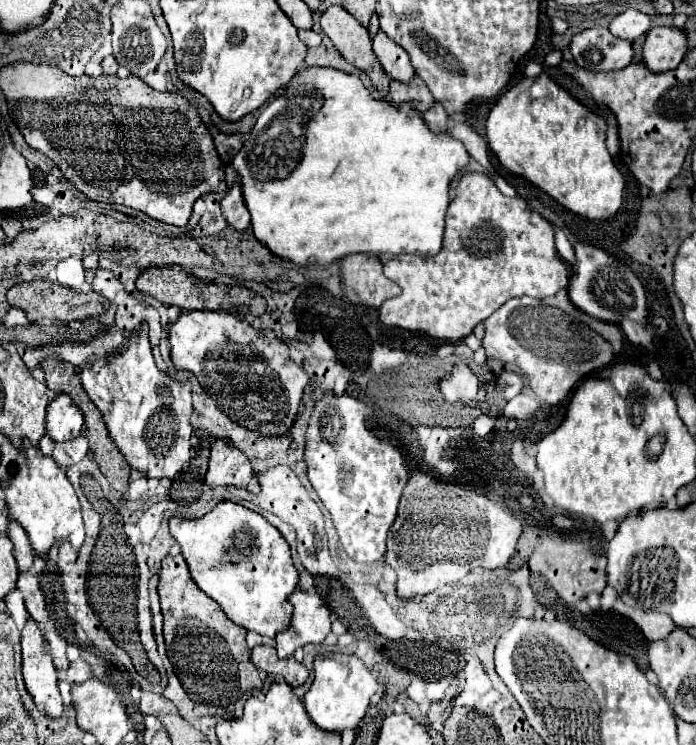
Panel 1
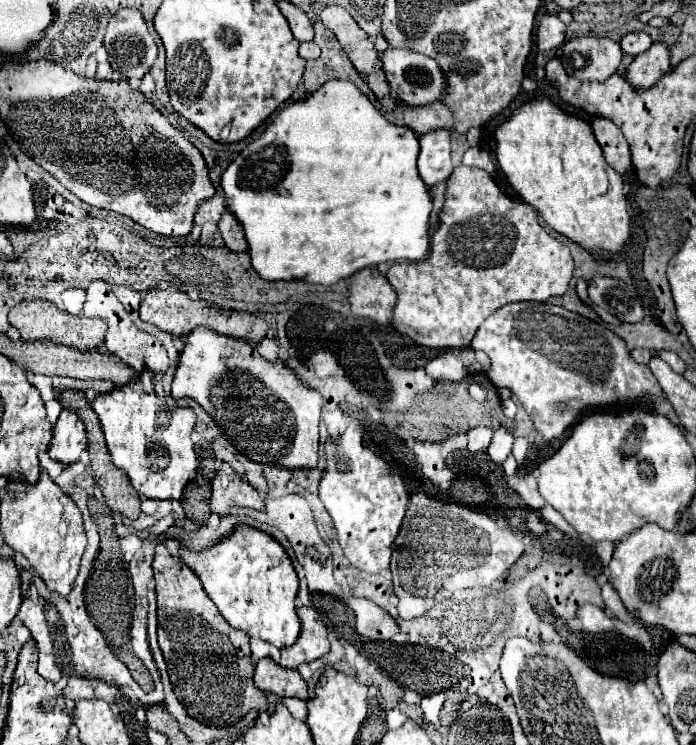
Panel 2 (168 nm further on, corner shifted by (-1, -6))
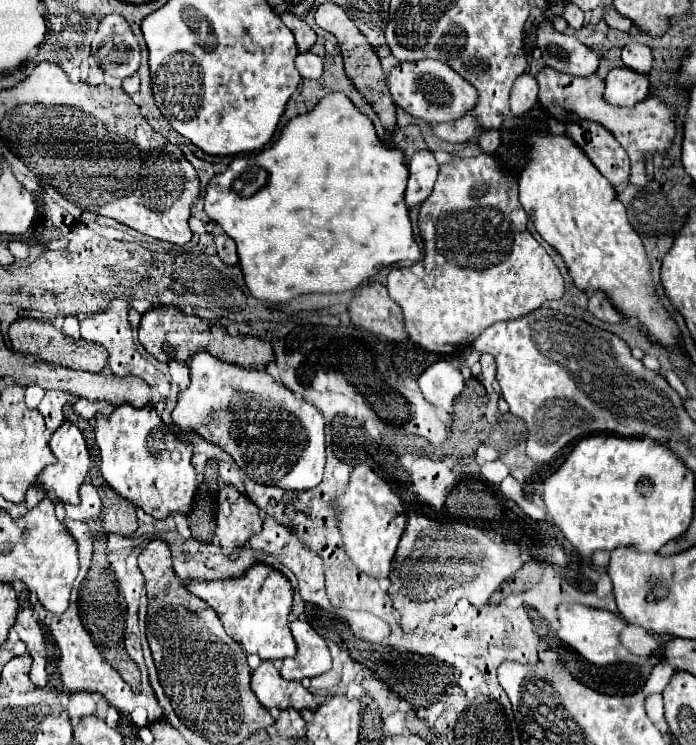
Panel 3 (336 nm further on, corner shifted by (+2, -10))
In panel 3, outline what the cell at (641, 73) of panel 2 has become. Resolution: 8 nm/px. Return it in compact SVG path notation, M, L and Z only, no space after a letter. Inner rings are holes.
M615 67L605 77L605 101L609 105L617 105L617 107L633 107L633 105L637 105L637 101L647 97L647 87L649 87L649 77L647 75L633 73L627 67Z

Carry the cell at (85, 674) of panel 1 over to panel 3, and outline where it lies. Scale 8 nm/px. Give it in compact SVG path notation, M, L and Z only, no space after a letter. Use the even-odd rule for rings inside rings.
M73 693L69 697L69 707L67 707L71 717L85 717L85 715L93 715L95 713L95 701L89 693Z

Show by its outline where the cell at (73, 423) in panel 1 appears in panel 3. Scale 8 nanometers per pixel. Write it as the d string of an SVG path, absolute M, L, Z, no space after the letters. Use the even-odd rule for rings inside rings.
M63 423L51 437L49 447L57 459L55 465L49 465L45 471L41 471L41 475L37 477L37 483L43 485L45 493L59 503L71 503L71 505L79 505L79 487L85 481L85 477L89 475L91 469L91 459L87 453L87 445L85 439L81 435L81 431L73 425L73 423Z

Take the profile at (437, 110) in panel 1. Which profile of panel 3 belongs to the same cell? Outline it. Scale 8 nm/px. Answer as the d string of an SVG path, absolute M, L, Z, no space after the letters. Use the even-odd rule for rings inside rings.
M419 151L411 161L409 161L409 181L405 189L405 203L407 207L419 205L429 193L433 191L433 183L437 179L439 165L433 157L431 151Z

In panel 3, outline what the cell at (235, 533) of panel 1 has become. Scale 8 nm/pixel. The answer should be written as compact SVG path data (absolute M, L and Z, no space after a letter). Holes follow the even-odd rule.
M257 563L243 577L229 581L185 581L185 587L203 599L209 607L213 607L227 631L245 653L255 653L261 659L287 659L295 655L295 641L289 629L289 613L291 613L291 585L285 575L275 571L269 565Z

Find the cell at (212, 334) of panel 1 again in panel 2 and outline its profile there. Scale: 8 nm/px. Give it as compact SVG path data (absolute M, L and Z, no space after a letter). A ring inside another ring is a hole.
M196 327L178 359L172 397L192 397L246 457L284 467L314 467L318 461L318 421L322 395L304 385L284 363L266 361L252 343Z

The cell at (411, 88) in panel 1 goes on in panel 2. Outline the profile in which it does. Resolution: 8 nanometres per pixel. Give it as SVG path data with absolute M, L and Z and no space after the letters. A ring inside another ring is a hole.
M440 101L424 107L406 107L402 119L404 125L408 125L416 135L424 135L426 131L434 131L442 127L452 129L452 113Z

